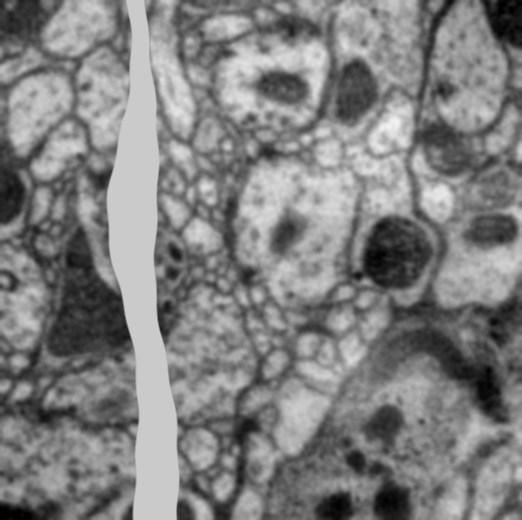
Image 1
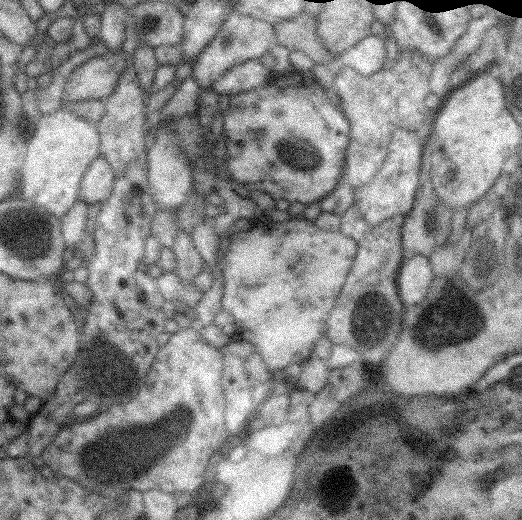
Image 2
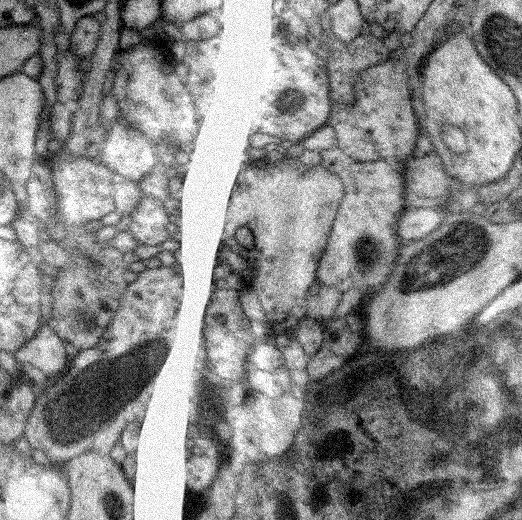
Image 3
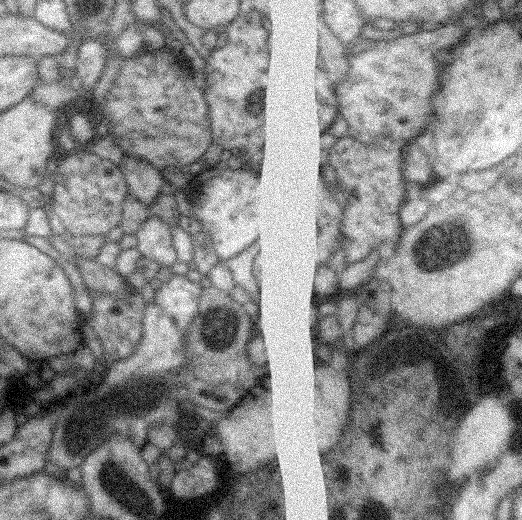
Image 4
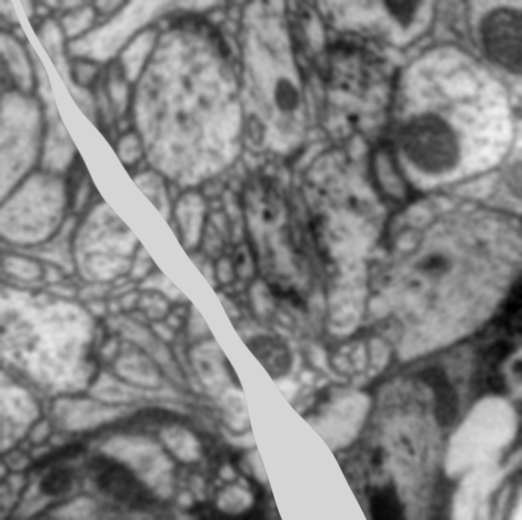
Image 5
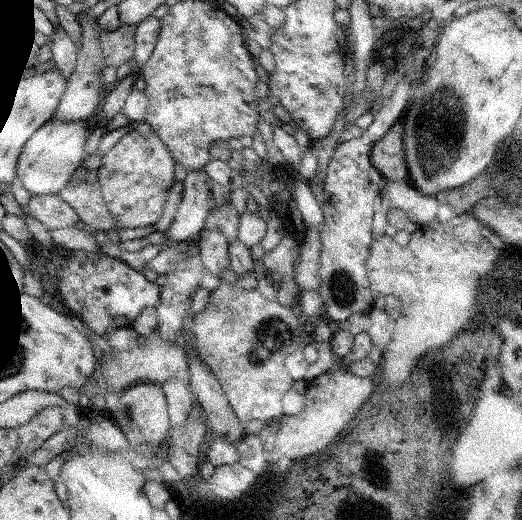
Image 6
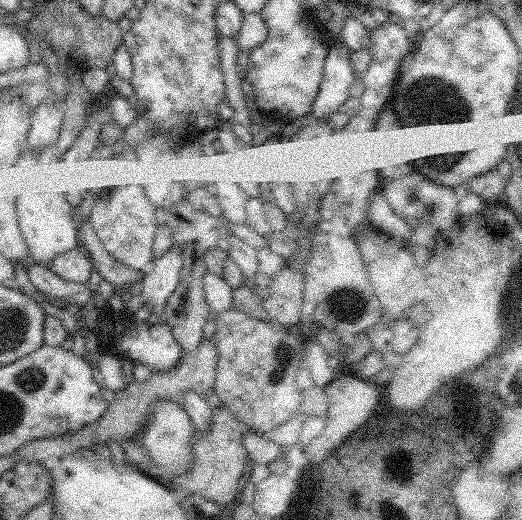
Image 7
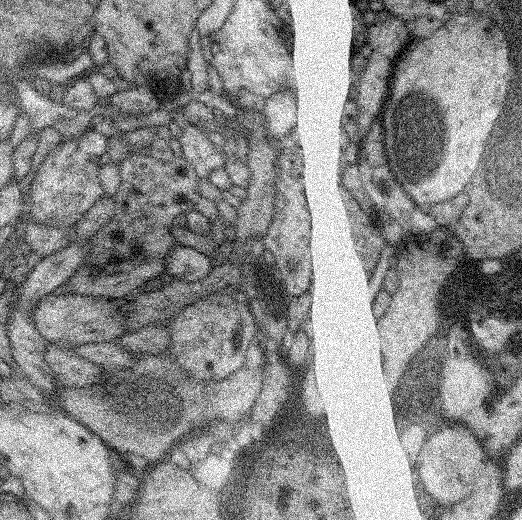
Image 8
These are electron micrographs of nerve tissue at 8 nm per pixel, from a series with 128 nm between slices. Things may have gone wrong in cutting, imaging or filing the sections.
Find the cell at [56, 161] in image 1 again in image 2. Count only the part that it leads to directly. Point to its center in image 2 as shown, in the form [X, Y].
[98, 184]

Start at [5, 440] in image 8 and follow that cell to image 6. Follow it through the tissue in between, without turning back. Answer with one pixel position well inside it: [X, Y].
[111, 514]

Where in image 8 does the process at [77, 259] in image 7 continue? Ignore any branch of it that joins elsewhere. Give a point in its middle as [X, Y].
[5, 207]

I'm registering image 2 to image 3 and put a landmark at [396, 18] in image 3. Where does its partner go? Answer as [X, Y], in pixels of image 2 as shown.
[419, 65]

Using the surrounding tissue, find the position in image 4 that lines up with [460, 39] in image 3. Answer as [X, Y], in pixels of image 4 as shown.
[507, 17]

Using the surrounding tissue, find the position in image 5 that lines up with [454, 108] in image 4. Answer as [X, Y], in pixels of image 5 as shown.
[424, 117]

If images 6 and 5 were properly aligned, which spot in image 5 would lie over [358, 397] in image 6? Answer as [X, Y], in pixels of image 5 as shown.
[366, 402]

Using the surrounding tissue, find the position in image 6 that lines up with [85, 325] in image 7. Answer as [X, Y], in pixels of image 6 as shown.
[64, 273]

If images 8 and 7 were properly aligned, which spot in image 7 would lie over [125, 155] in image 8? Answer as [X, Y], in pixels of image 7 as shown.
[163, 197]

